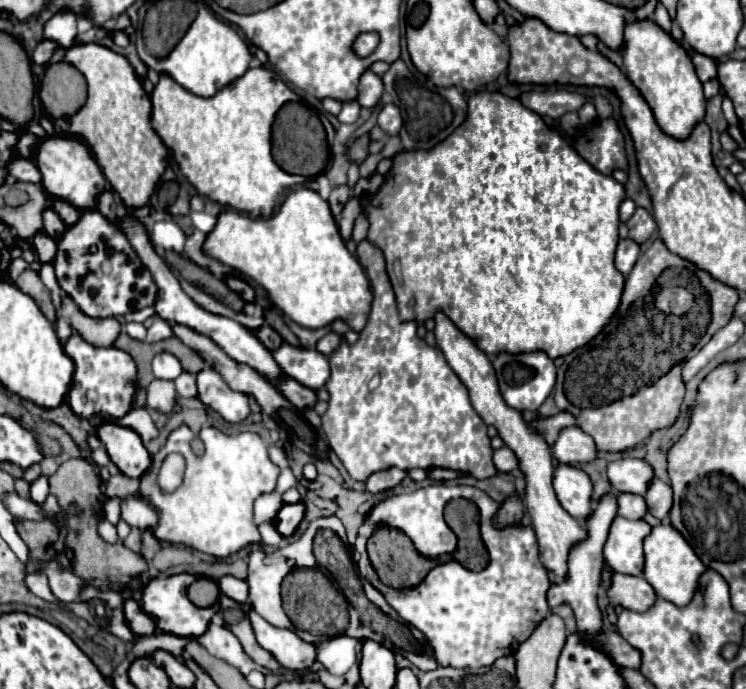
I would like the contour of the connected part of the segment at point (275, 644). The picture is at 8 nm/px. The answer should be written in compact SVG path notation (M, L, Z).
M254 610L248 612L248 618L256 634L256 642L264 650L268 650L278 660L280 666L288 670L304 670L314 664L316 660L314 644L300 640L292 630L282 630L282 628L268 624Z

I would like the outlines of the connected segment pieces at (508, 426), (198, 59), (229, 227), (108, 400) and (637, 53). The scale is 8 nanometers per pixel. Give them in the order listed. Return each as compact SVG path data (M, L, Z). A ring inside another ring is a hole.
M438 312L434 316L434 320L436 320L434 334L436 334L438 348L444 352L450 368L466 384L474 410L478 412L478 416L486 424L496 426L498 436L504 440L504 446L508 446L518 458L518 466L520 466L520 472L524 474L524 482L526 482L524 484L524 494L522 494L524 510L532 520L532 528L534 528L538 544L540 544L540 562L550 572L554 572L556 578L562 580L566 576L568 552L576 542L586 538L586 530L572 516L568 516L568 512L564 512L564 508L556 500L556 494L554 494L554 488L552 488L554 462L552 462L550 446L546 444L546 440L540 432L530 428L530 424L522 418L522 412L516 412L514 408L508 408L504 404L504 398L500 396L500 388L496 384L496 372L492 372L492 360L488 358L488 354L484 354L480 348L476 348L476 344L468 336L464 336L452 324L452 320L446 318L442 312Z
M206 6L200 8L196 19L188 28L188 36L184 36L180 44L176 44L176 52L172 52L168 60L152 60L150 56L150 64L147 64L147 56L143 53L143 42L140 39L136 39L136 48L146 66L154 68L160 74L172 76L182 88L196 96L214 96L220 88L238 80L248 70L252 60L252 54L236 27L217 18Z
M301 186L293 190L286 196L280 210L266 220L248 218L246 214L240 214L236 210L220 212L216 226L206 236L206 242L202 248L210 258L258 282L270 294L272 302L286 316L290 316L296 324L304 328L322 328L322 326L332 324L336 318L340 318L354 332L360 332L368 320L370 302L372 302L370 282L364 276L358 260L348 252L346 244L342 242L338 224L330 214L328 202L322 200L320 194L310 188Z
M72 334L72 338L64 344L64 352L74 362L72 388L68 390L70 408L84 418L94 414L108 414L114 420L120 420L124 414L132 410L134 394L136 394L136 364L130 354L118 348L98 348L88 344L80 334Z
M652 20L626 24L624 38L626 46L622 56L630 82L648 102L658 126L666 134L684 140L684 136L688 136L688 132L692 132L692 128L706 114L706 98L702 94L702 84L694 72L692 60L688 58L686 50Z

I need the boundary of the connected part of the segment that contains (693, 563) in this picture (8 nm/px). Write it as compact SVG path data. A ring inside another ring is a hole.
M658 524L652 528L652 532L644 538L644 578L648 584L654 588L654 592L676 604L676 606L686 606L698 586L700 574L706 570L706 566L700 562L700 558L694 554L690 544L672 528L672 524Z

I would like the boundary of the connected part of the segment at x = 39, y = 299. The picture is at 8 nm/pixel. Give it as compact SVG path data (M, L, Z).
M28 268L28 270L24 270L24 272L18 276L16 286L18 286L24 294L32 296L32 298L36 300L36 304L40 306L40 310L44 312L44 316L54 324L56 312L54 312L54 306L52 306L52 302L50 302L50 292L48 292L46 286L42 284L40 276L38 276L34 270Z

